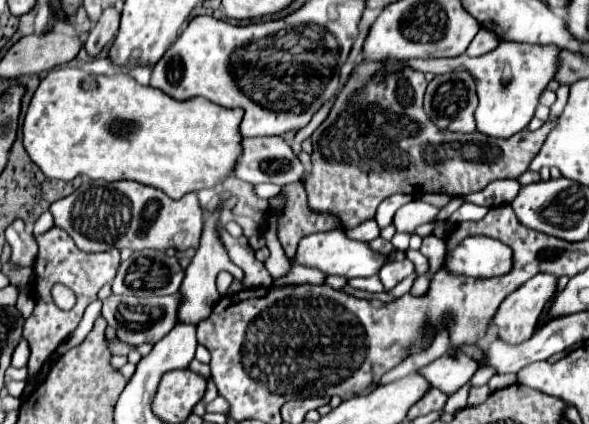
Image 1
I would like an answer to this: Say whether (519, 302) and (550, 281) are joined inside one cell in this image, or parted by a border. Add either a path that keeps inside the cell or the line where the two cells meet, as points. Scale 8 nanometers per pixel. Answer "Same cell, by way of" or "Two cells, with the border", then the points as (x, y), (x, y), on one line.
Same cell, by way of (533, 296)

